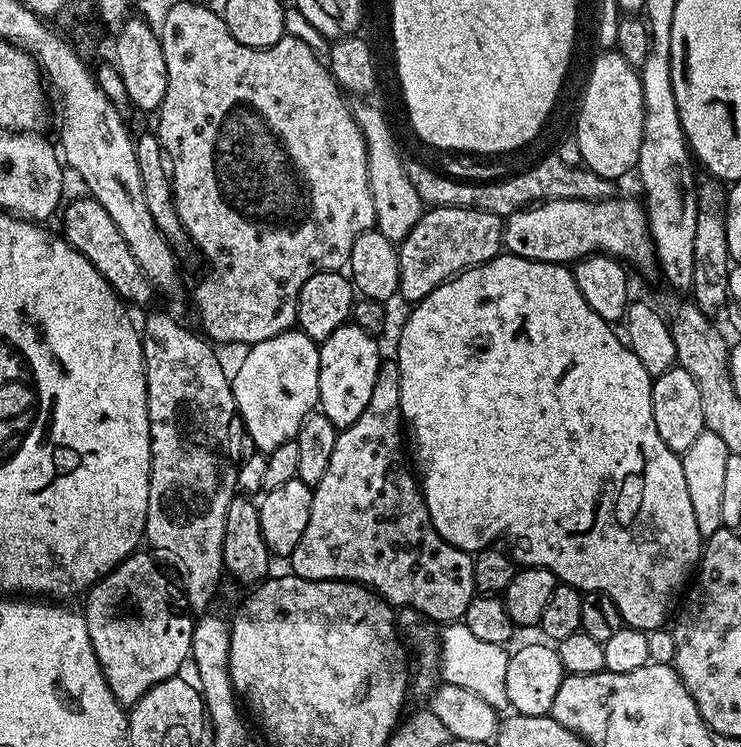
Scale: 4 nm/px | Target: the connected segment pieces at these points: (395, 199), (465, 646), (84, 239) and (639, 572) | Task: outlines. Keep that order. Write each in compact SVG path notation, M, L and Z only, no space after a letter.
M356 94L347 97L348 109L362 130L368 151L368 181L370 194L374 198L375 231L386 234L386 238L390 238L393 242L399 242L419 222L426 211L426 206L422 198L418 198L414 182L410 182L406 160L396 153L396 136L392 133L383 110L367 104L364 100L367 99Z
M451 621L443 628L445 629L440 634L440 644L438 643L439 679L446 684L462 686L462 690L470 690L470 694L478 694L482 702L494 709L507 709L506 666L509 653L505 645L482 642L479 638L474 638L474 634L461 621Z
M91 198L83 199L76 200L68 209L67 207L63 209L63 212L65 211L64 229L62 229L64 239L94 265L98 274L106 278L108 285L120 295L121 300L129 305L146 303L148 296L144 293L145 278L140 273L140 267L134 262L134 258L128 255L126 242L122 234L118 234L118 226L114 226L114 222L108 220L106 210L102 210L98 201Z
M501 254L495 256L490 262L460 272L454 279L439 284L434 291L426 294L426 298L415 301L413 308L416 309L405 318L404 325L400 328L400 341L396 344L394 359L398 370L402 374L400 409L404 415L403 423L406 425L407 431L408 428L412 431L412 440L416 443L416 460L420 463L418 483L420 491L424 493L424 501L428 507L430 518L434 522L434 530L438 530L438 534L442 534L442 538L446 538L446 542L450 542L455 548L460 548L469 554L475 554L486 547L495 545L497 542L503 542L517 565L550 570L555 574L557 581L568 584L572 588L581 589L584 592L604 592L610 598L614 598L614 606L618 606L618 614L624 619L627 627L640 628L643 632L649 634L655 633L655 628L663 626L664 619L667 618L668 611L671 610L672 603L676 600L676 595L678 595L678 600L700 563L702 537L698 530L698 522L694 522L694 505L690 502L690 493L686 490L686 474L682 474L682 459L677 452L670 450L670 446L666 446L666 442L662 442L662 437L658 435L658 426L654 426L654 410L652 409L653 377L649 376L646 366L642 366L642 362L638 362L638 354L632 352L627 343L618 335L617 329L613 325L606 323L602 318L598 318L598 314L594 314L594 310L590 310L582 290L578 290L576 279L572 276L572 268L563 264L551 264L541 260L527 260L521 256Z

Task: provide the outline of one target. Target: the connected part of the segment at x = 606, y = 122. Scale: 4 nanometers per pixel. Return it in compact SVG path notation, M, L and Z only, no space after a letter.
M605 51L596 61L591 61L588 85L584 87L584 97L574 121L583 167L613 182L628 171L631 173L638 162L643 125L644 99L639 71L629 66L619 52Z

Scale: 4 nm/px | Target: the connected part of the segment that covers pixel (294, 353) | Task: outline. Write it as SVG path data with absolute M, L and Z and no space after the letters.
M289 330L274 338L266 338L266 342L251 345L238 376L231 381L236 411L239 419L244 419L253 449L267 454L278 450L282 442L296 439L302 422L320 402L319 369L317 341L311 340L305 332Z

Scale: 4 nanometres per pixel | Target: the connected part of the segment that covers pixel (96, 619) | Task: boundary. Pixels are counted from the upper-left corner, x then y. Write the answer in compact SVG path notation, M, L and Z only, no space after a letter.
M137 550L96 581L86 593L88 601L82 605L92 649L114 698L122 706L136 704L138 698L142 698L142 694L150 690L150 686L177 675L181 671L180 667L184 663L187 665L192 655L193 617L186 611L177 589L168 585L163 571L165 569L158 563L155 555Z

